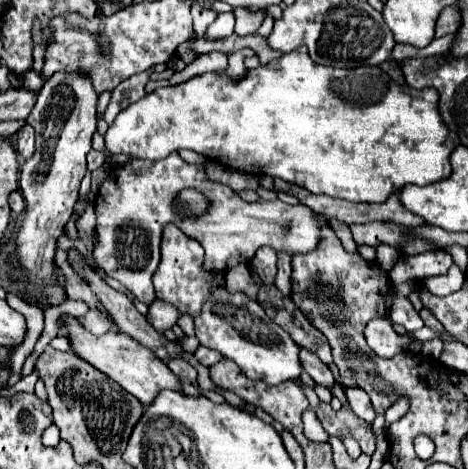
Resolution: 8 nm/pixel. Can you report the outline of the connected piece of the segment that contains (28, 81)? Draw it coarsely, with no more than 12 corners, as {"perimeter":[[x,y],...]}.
{"perimeter":[[26,73],[26,89],[38,93],[42,89],[42,77],[38,73]]}

